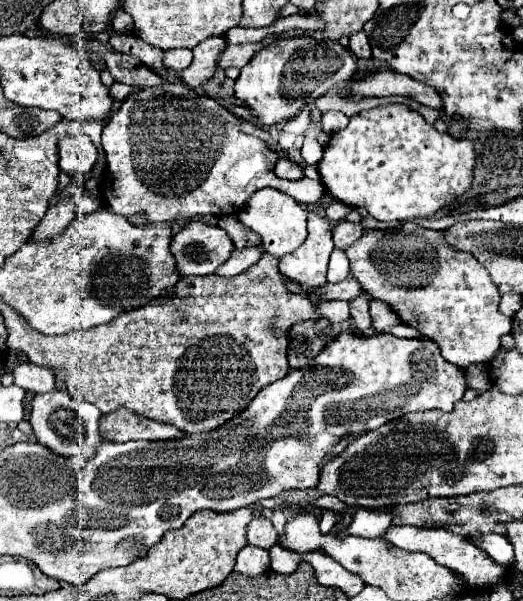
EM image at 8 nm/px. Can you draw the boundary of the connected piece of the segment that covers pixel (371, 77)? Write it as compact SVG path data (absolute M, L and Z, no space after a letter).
M368 72L358 80L358 84L352 86L352 96L390 96L390 94L402 94L410 96L416 102L430 106L430 108L442 108L440 92L436 88L428 88L426 84L420 84L412 80L410 76L398 74L398 72Z

